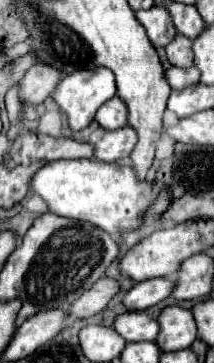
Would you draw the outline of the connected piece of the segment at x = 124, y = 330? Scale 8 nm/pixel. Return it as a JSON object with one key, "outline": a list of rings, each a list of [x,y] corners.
{"outline":[[[125,312],[115,318],[113,328],[127,342],[139,342],[139,340],[153,342],[159,336],[159,322],[151,318],[147,312]]]}

